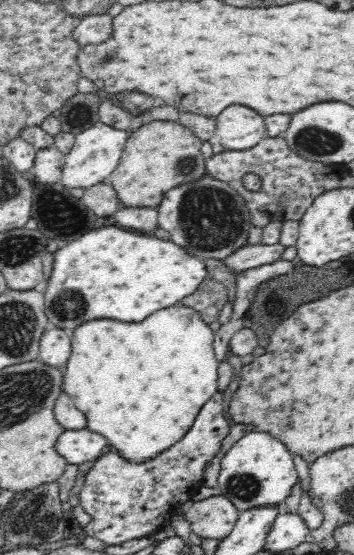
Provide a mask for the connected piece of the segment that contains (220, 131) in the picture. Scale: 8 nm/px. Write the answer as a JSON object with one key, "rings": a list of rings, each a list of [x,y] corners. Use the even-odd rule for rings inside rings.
{"rings":[[[231,105],[219,117],[216,117],[213,139],[225,150],[250,150],[267,137],[263,117],[247,107]]]}

